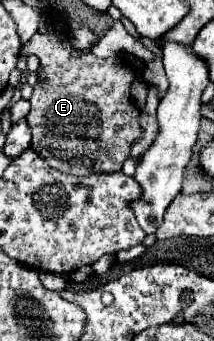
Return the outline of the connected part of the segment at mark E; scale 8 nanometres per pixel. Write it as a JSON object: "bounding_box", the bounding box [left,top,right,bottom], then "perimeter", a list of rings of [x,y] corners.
{"bounding_box":[20,33,142,175],"perimeter":[[[36,33],[22,45],[20,55],[36,55],[46,71],[46,79],[34,87],[30,99],[30,147],[46,159],[52,169],[62,173],[90,175],[120,171],[130,155],[132,143],[142,135],[138,123],[140,111],[130,99],[130,85],[136,79],[134,71],[118,57],[100,59],[90,53],[74,59],[70,41],[54,33]]]}

